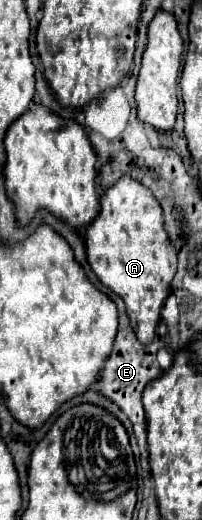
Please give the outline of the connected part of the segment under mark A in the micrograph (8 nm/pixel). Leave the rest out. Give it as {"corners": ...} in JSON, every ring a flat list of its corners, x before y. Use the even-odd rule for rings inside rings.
{"corners":[[124,174,112,188,106,190,102,196,102,208,96,220,86,228,86,252,88,252,88,262,94,270,94,274,100,278,100,282,116,292,124,304,126,312,130,318,130,324,142,344,150,344,156,334,156,326,160,322,160,310,172,292,170,284,176,274,176,250,164,230,164,218,162,218,162,208,154,194,144,188,140,182,132,180,128,174]]}

